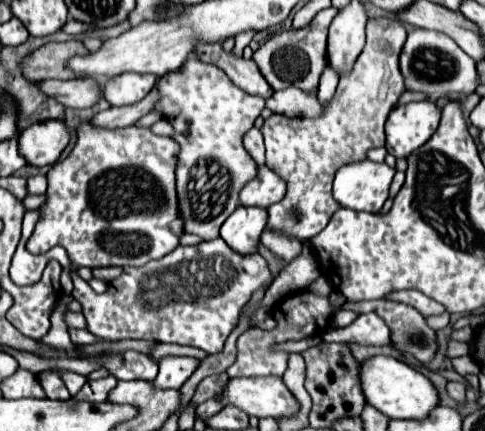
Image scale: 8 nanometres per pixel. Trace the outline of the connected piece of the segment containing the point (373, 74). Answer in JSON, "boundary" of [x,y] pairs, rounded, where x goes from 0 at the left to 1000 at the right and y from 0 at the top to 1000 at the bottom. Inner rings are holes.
{"boundary":[[[763,42],[755,56],[755,107],[734,135],[726,167],[701,176],[701,195],[680,237],[652,274],[561,265],[544,278],[540,311],[548,334],[548,385],[590,418],[590,455],[553,483],[553,534],[631,561],[664,538],[701,473],[685,455],[685,422],[697,390],[746,376],[755,353],[796,334],[792,283],[812,241],[837,213],[825,176],[825,111],[837,70],[821,46]]]}

